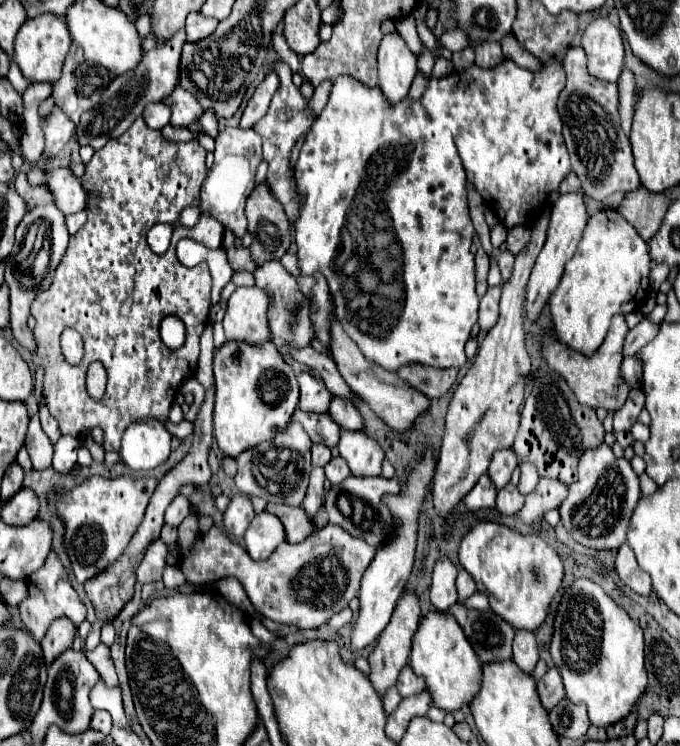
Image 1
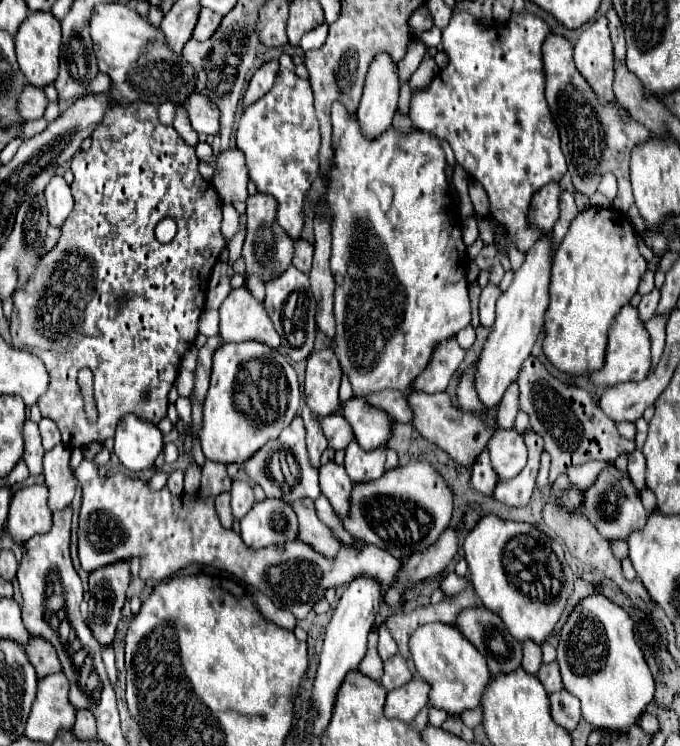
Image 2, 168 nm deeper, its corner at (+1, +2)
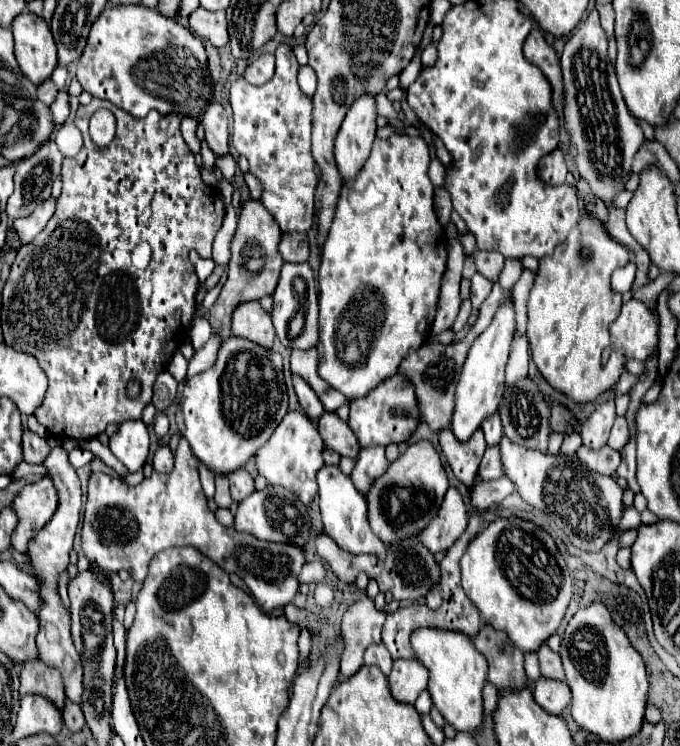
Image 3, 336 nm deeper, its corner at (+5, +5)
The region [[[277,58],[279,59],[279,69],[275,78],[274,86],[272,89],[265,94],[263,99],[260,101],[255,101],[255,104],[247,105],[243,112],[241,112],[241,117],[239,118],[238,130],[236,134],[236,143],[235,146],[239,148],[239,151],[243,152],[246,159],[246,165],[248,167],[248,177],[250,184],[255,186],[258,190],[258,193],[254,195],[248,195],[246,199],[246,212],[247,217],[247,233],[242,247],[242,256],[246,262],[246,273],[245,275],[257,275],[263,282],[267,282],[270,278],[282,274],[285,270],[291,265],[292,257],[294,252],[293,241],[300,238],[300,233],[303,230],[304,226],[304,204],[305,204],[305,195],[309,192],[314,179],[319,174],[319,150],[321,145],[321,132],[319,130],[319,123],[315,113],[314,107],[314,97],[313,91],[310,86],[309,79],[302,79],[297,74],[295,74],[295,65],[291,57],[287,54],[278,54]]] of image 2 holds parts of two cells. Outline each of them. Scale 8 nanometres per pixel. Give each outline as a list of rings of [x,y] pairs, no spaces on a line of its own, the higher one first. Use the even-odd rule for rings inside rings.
[[[278,54],[277,58],[279,59],[279,69],[275,78],[274,86],[272,86],[272,89],[265,94],[263,99],[260,101],[255,101],[255,104],[247,105],[243,112],[241,112],[241,117],[239,118],[238,123],[238,130],[236,134],[236,143],[235,146],[239,148],[239,151],[243,152],[243,155],[245,155],[246,159],[246,165],[248,167],[248,177],[250,184],[252,186],[255,186],[258,190],[258,193],[261,194],[269,194],[269,196],[272,196],[277,200],[278,202],[278,215],[277,220],[278,224],[282,226],[283,231],[287,232],[287,235],[291,236],[291,239],[299,239],[300,233],[303,230],[304,226],[304,204],[305,204],[305,195],[309,192],[309,189],[311,188],[312,184],[314,183],[314,179],[319,174],[319,150],[321,145],[321,132],[319,130],[319,123],[318,119],[315,113],[315,107],[314,107],[314,97],[313,97],[313,91],[310,86],[309,79],[302,79],[297,74],[295,74],[295,65],[293,63],[293,60],[291,57],[287,54]]]
[[[256,193],[246,199],[247,233],[242,247],[246,262],[245,275],[257,275],[263,282],[282,274],[291,265],[294,252],[293,239],[278,224],[278,202],[269,194]]]

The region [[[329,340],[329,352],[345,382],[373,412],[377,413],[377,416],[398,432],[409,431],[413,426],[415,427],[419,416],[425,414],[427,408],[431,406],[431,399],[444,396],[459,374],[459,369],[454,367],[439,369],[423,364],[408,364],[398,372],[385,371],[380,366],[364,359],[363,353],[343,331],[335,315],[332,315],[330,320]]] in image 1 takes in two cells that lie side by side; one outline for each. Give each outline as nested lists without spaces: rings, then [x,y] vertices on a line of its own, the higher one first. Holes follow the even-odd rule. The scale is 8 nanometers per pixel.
[[[332,315],[330,320],[330,347],[329,352],[333,357],[335,365],[339,369],[341,376],[345,382],[349,384],[351,389],[360,396],[365,404],[377,413],[389,425],[390,428],[398,430],[398,432],[409,431],[415,427],[417,419],[429,406],[431,399],[426,394],[420,393],[418,388],[412,388],[403,380],[398,372],[389,372],[380,368],[376,364],[368,362],[363,357],[363,353],[356,346],[355,342],[347,336],[343,331],[341,324],[337,321],[337,317]]]
[[[408,364],[398,371],[399,376],[411,385],[418,388],[420,393],[426,394],[429,399],[438,399],[444,396],[457,380],[459,369],[439,369],[423,364]]]

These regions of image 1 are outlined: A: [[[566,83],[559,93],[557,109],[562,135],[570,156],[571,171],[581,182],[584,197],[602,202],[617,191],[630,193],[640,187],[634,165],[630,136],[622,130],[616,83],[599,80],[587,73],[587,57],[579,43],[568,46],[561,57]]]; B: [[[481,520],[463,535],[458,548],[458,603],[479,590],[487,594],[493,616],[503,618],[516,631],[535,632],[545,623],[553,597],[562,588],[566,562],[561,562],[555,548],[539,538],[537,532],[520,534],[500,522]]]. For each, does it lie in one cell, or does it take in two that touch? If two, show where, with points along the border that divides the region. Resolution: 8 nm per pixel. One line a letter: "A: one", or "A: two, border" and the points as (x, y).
A: one
B: two, border (460, 567), (470, 576), (478, 589)

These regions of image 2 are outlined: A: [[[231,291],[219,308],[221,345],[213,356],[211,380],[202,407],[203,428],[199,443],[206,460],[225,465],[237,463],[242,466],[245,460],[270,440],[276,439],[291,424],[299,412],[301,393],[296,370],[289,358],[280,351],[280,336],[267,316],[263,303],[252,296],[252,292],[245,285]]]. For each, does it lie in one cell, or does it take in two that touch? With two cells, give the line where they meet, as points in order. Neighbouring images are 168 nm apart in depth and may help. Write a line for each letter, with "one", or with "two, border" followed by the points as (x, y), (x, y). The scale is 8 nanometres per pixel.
A: two, border (221, 343), (255, 340), (279, 349)

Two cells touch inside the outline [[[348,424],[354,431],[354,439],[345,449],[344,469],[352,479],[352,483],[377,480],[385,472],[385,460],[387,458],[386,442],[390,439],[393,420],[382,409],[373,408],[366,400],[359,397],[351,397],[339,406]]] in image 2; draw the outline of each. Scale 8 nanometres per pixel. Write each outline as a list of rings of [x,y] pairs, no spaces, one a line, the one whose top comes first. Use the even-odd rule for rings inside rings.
[[[361,396],[341,402],[339,411],[352,427],[354,439],[363,450],[385,447],[390,439],[393,423],[387,412],[373,408]]]
[[[350,441],[345,449],[344,469],[352,479],[352,483],[377,480],[385,472],[386,447],[379,446],[374,450],[363,450],[356,442]]]

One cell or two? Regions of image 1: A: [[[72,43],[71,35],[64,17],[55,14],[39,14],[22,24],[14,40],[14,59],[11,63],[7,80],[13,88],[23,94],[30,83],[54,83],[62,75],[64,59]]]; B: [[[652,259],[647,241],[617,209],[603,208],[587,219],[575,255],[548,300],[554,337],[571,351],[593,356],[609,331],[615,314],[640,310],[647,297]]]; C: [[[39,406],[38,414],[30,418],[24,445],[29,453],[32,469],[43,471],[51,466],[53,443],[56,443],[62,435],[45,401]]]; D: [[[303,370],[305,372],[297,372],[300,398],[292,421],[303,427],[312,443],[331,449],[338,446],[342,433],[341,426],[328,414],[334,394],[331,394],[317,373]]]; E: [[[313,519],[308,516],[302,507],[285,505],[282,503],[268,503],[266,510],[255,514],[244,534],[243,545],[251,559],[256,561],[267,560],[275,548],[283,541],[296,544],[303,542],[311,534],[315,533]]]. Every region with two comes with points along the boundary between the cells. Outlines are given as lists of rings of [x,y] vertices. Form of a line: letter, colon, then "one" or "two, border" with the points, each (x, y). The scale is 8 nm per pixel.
A: two, border (13, 61), (21, 72), (29, 83)
B: one
C: two, border (38, 414), (40, 428), (52, 443)
D: two, border (298, 409), (314, 413), (327, 413)
E: two, border (266, 509), (271, 511), (282, 523), (286, 540)

